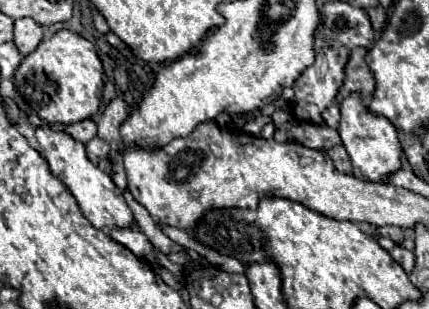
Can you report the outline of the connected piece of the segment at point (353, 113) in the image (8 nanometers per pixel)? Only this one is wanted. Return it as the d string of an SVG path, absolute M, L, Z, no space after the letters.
M351 94L341 104L341 122L339 122L339 136L341 142L351 158L353 176L367 182L385 182L391 174L401 170L401 146L397 140L397 132L393 124L383 118L371 114L357 94Z

